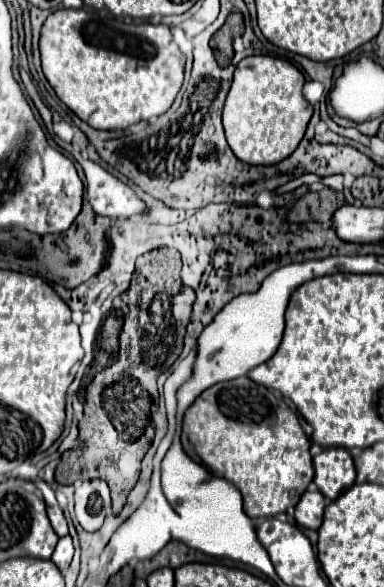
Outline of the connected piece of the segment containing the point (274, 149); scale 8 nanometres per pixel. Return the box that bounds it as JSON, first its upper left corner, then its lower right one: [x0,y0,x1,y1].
[223,55,313,165]

